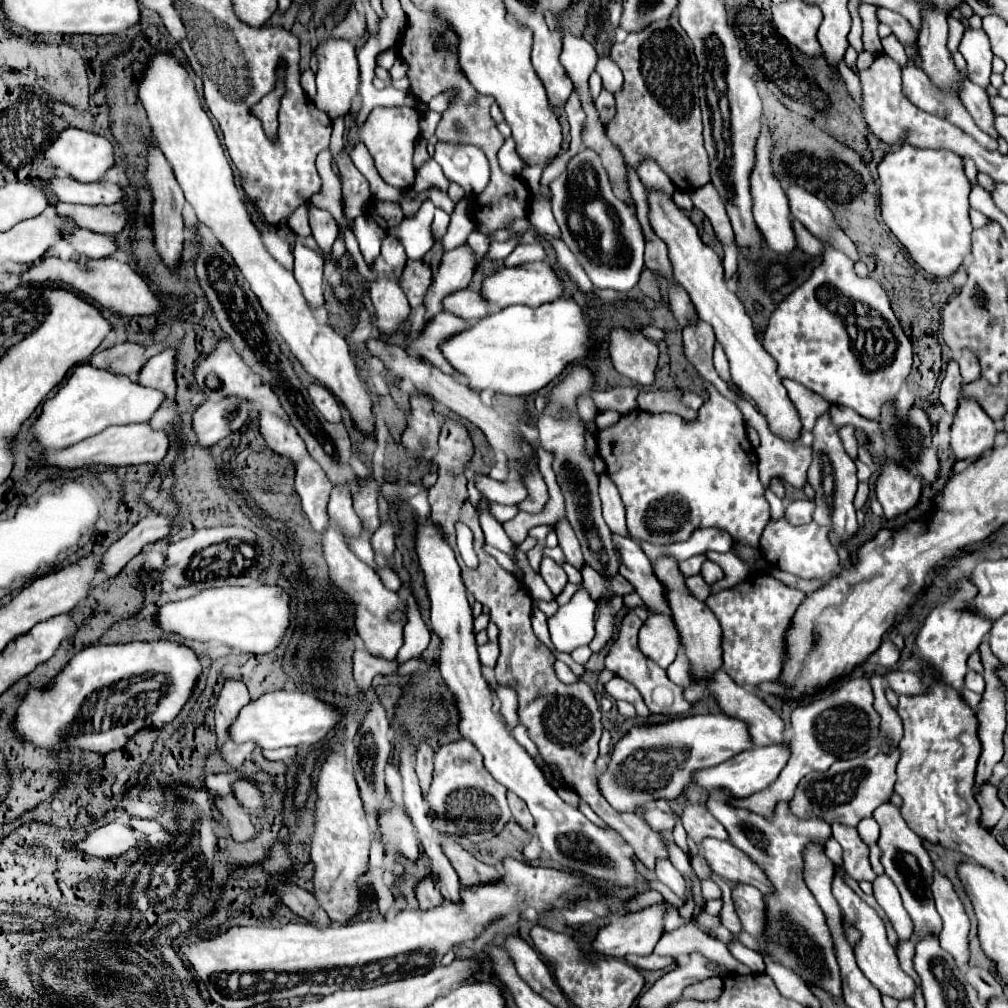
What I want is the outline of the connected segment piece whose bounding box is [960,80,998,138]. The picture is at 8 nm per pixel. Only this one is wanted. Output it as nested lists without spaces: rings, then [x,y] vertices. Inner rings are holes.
[[[970,80],[962,82],[962,104],[966,106],[966,110],[970,112],[970,116],[974,118],[976,126],[986,132],[992,138],[998,138],[998,132],[994,128],[994,110],[990,106],[990,98],[986,94],[986,90],[982,90],[980,86],[972,84]]]

